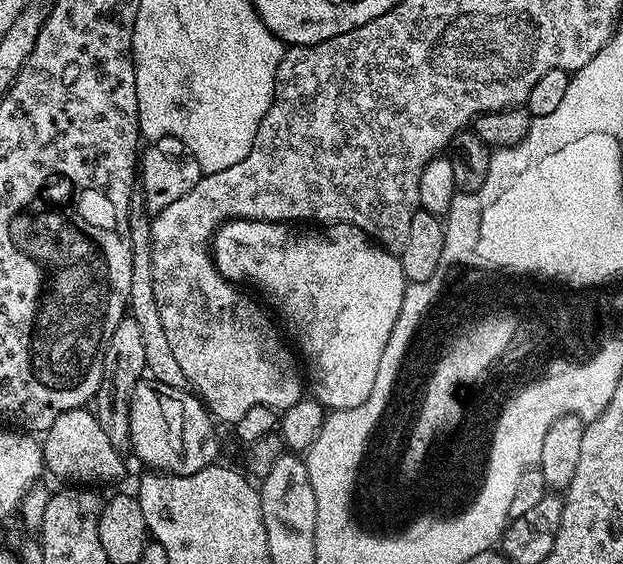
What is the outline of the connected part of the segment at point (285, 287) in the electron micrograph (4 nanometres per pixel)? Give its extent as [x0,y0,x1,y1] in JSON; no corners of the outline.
[210,218,406,411]

